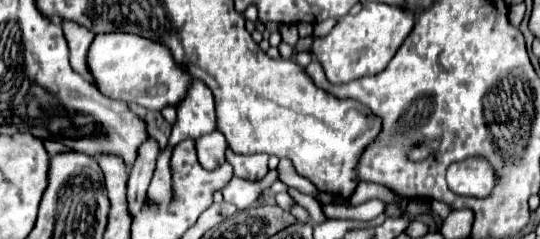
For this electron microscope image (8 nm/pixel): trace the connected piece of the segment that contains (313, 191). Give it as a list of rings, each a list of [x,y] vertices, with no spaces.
[[[283,158],[278,164],[279,179],[288,187],[294,187],[303,193],[315,197],[320,191],[305,177],[300,176],[295,170],[290,160]]]

